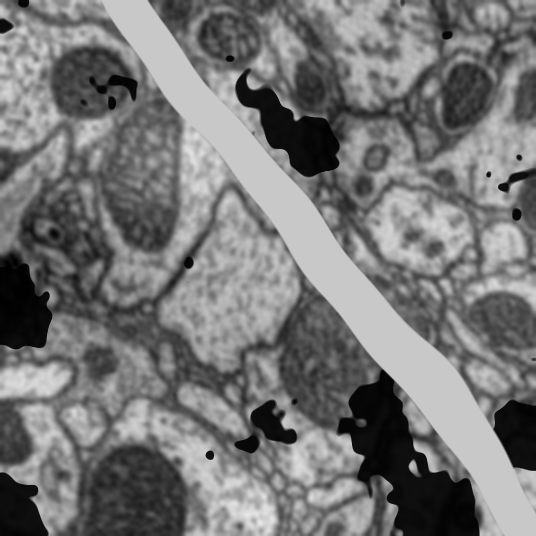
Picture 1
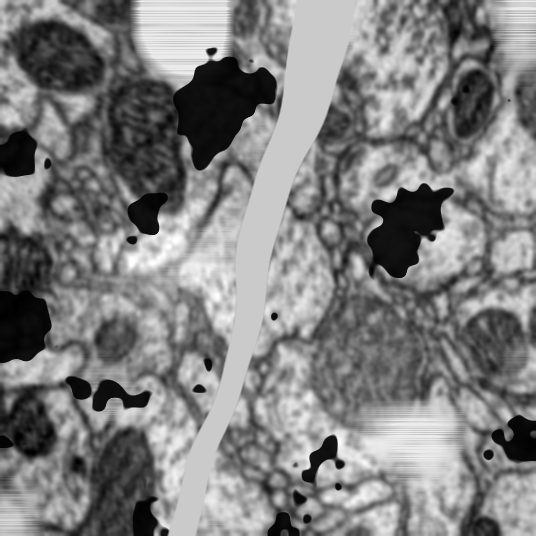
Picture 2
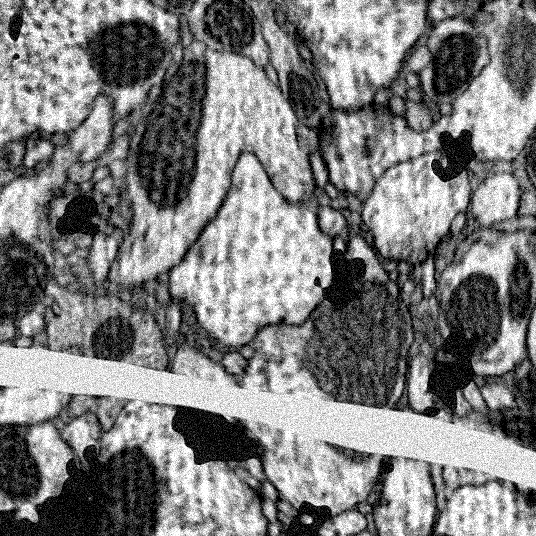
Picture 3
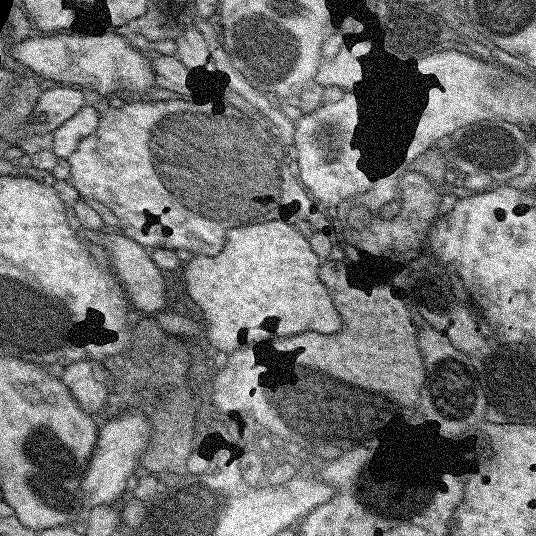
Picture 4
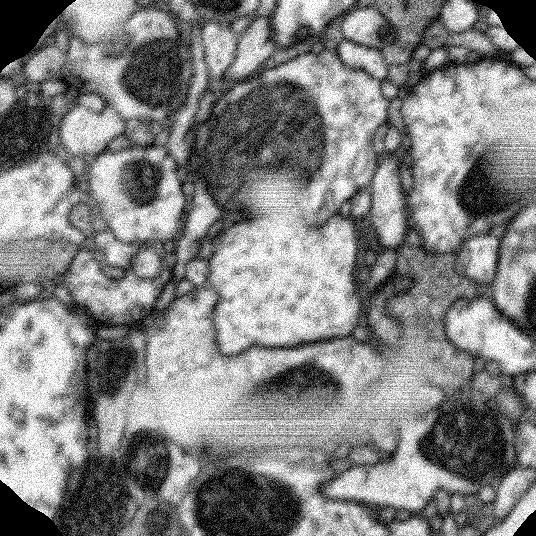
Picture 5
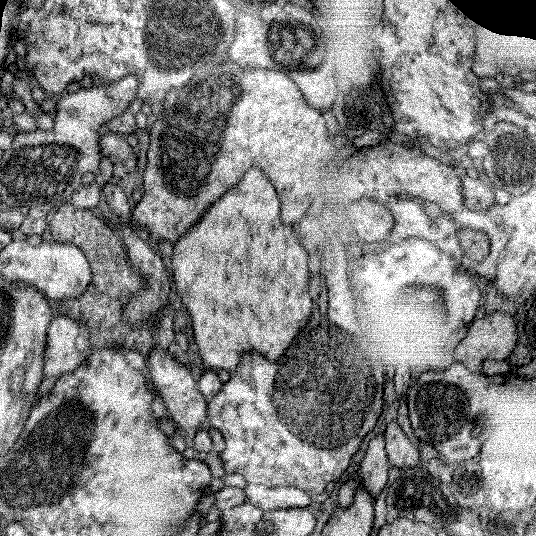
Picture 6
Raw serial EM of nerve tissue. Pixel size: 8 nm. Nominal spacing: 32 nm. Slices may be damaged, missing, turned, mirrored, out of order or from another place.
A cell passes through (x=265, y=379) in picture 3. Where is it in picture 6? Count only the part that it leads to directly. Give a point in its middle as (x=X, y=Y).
(x=296, y=423)

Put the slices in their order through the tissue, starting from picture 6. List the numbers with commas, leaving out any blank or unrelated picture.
6, 5, 4, 1, 2, 3

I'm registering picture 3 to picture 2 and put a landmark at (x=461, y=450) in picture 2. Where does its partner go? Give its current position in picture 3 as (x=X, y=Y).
(x=425, y=471)

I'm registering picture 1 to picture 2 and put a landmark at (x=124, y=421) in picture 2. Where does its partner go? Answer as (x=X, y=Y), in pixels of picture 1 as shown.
(x=125, y=436)

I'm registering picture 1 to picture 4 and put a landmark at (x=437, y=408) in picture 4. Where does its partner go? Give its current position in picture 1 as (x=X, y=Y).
(x=208, y=50)

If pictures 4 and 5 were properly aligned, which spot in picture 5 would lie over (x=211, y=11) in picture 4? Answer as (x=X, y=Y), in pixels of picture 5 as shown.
(x=182, y=17)

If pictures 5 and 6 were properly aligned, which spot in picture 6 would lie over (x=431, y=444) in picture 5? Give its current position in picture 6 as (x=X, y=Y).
(x=69, y=158)

